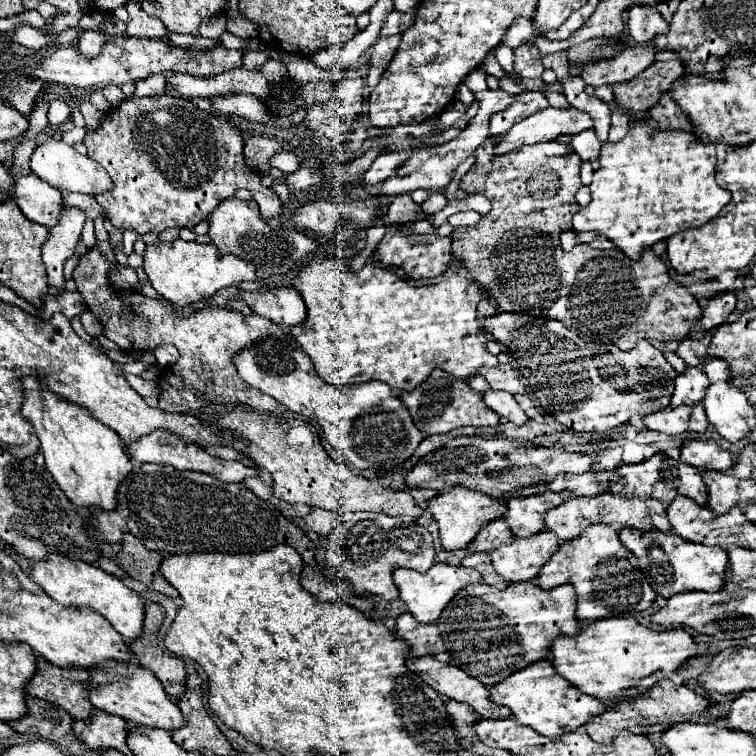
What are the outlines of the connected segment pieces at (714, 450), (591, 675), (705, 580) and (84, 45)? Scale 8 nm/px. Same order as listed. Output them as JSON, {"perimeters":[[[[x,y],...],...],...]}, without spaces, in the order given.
{"perimeters":[[[[712,439],[684,441],[680,449],[680,459],[698,469],[716,469],[716,471],[726,471],[734,463],[732,455]]],[[[630,617],[596,619],[594,623],[584,623],[578,635],[560,635],[554,639],[550,653],[554,669],[566,681],[570,681],[582,693],[602,701],[616,701],[620,697],[644,693],[686,663],[686,659],[698,655],[692,635],[684,629],[654,631]]],[[[630,527],[620,529],[620,541],[638,557],[638,567],[644,571],[648,583],[662,597],[672,597],[680,591],[718,591],[724,585],[724,571],[728,555],[722,547],[708,547],[700,543],[690,543],[674,533],[664,531],[630,531]]],[[[84,31],[80,37],[78,37],[78,53],[84,57],[84,59],[94,59],[100,55],[104,43],[108,43],[112,31]]]]}

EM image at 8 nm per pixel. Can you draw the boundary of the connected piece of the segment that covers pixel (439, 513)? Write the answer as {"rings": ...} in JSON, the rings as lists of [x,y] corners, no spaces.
{"rings":[[[456,485],[450,491],[444,491],[444,493],[436,495],[434,499],[430,499],[428,501],[428,511],[432,513],[432,517],[434,517],[436,525],[438,525],[442,549],[458,551],[458,549],[464,549],[476,537],[476,533],[480,531],[480,527],[484,523],[502,517],[504,511],[506,511],[506,505],[502,501],[490,497],[490,495],[484,495],[484,493],[478,493],[478,491],[470,491],[468,487]]]}

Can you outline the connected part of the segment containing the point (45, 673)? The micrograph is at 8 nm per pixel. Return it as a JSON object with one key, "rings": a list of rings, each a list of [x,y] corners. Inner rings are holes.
{"rings":[[[38,657],[38,671],[26,685],[26,693],[66,709],[74,719],[86,719],[92,703],[88,701],[86,683],[90,675],[82,667],[60,669]]]}

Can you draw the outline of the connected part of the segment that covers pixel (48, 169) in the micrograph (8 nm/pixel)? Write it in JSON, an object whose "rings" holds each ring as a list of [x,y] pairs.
{"rings":[[[50,137],[46,139],[46,143],[36,147],[36,151],[32,153],[32,173],[36,173],[40,179],[60,189],[62,193],[76,191],[86,195],[98,195],[112,187],[110,177],[102,165],[94,163],[94,159],[90,159],[88,155],[76,153],[76,149],[72,145],[66,145],[60,137]]]}

